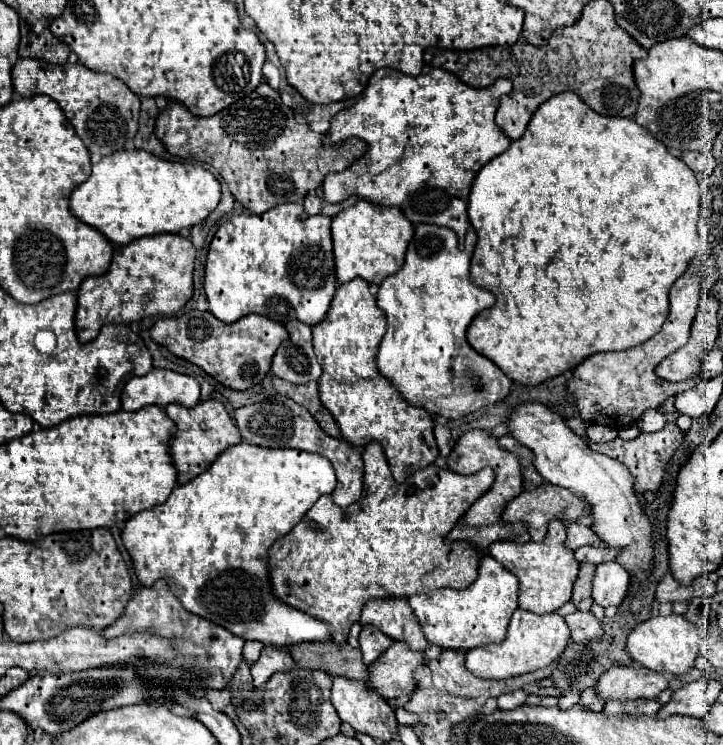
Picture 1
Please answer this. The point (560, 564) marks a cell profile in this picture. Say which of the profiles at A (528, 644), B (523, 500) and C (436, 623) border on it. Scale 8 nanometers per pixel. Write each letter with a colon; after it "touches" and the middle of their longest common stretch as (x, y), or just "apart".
A: touches (535, 612)
B: touches (547, 529)
C: touches (509, 571)

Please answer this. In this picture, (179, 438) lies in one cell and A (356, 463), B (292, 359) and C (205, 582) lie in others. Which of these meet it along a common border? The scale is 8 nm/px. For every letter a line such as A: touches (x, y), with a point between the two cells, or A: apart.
A: touches (237, 427)
B: apart
C: touches (209, 464)

